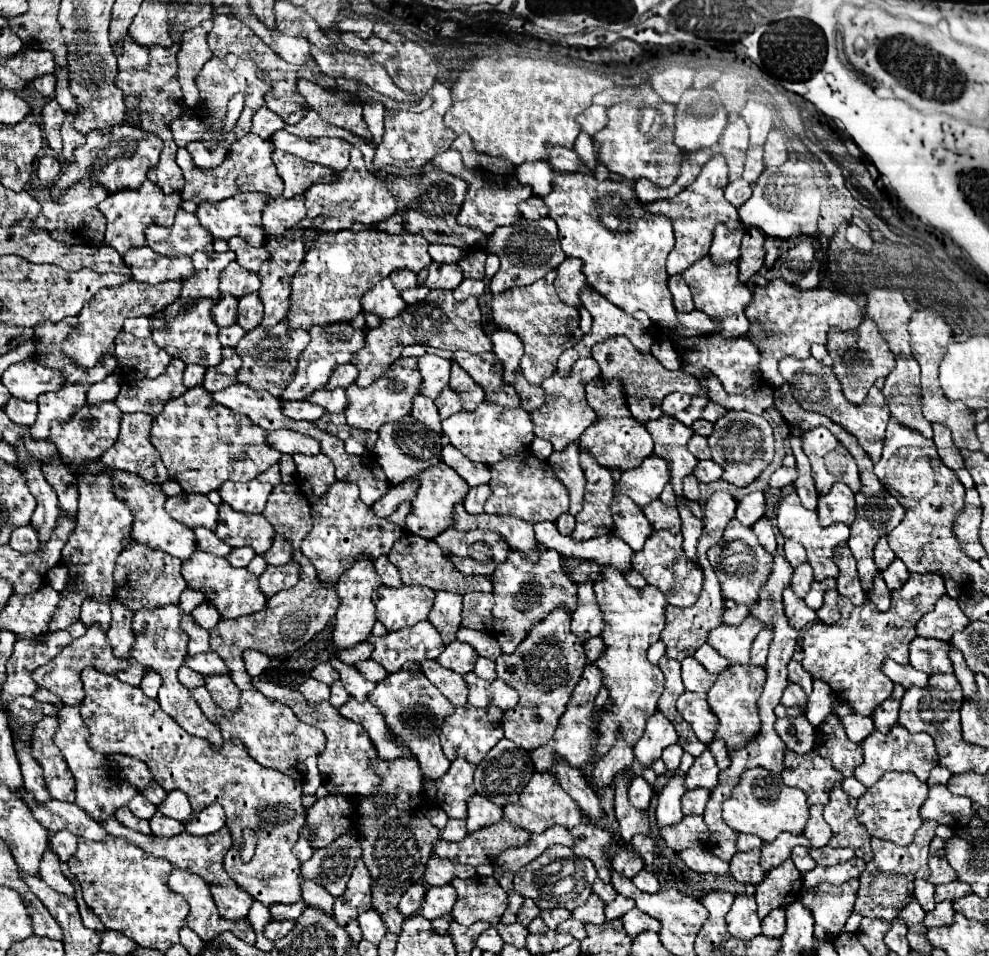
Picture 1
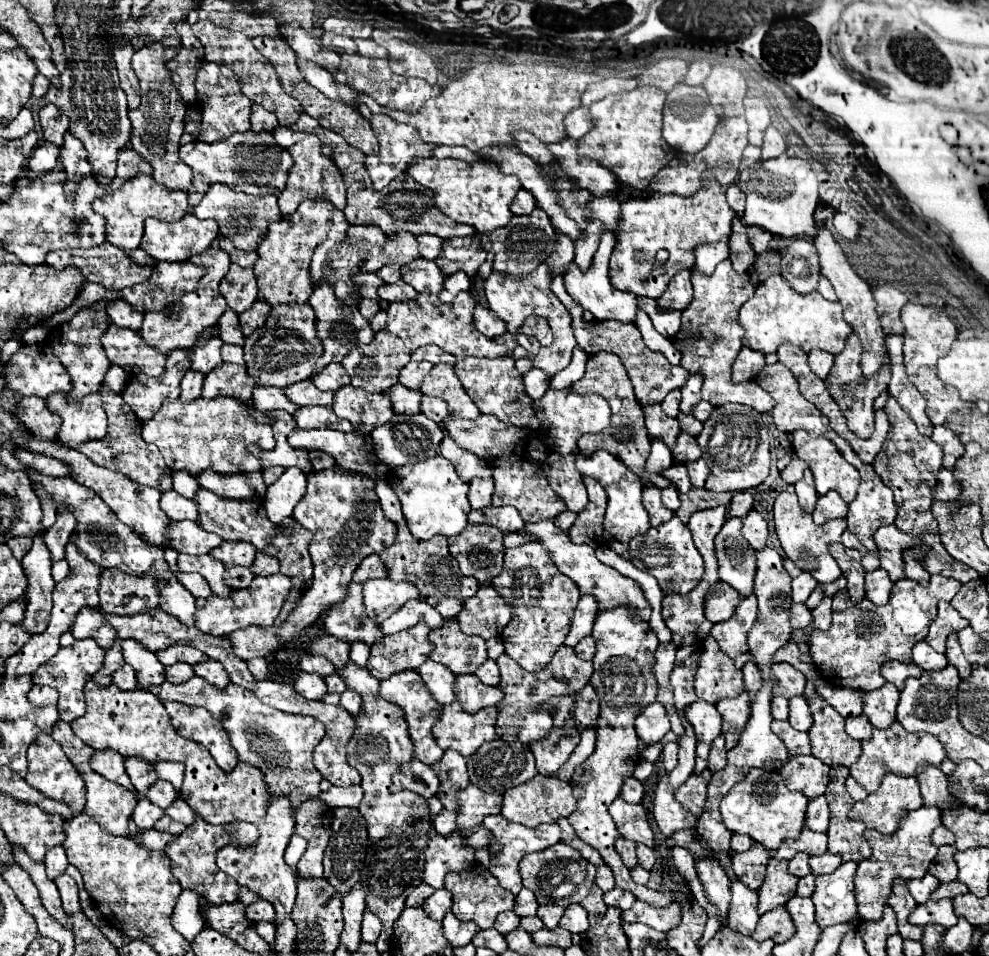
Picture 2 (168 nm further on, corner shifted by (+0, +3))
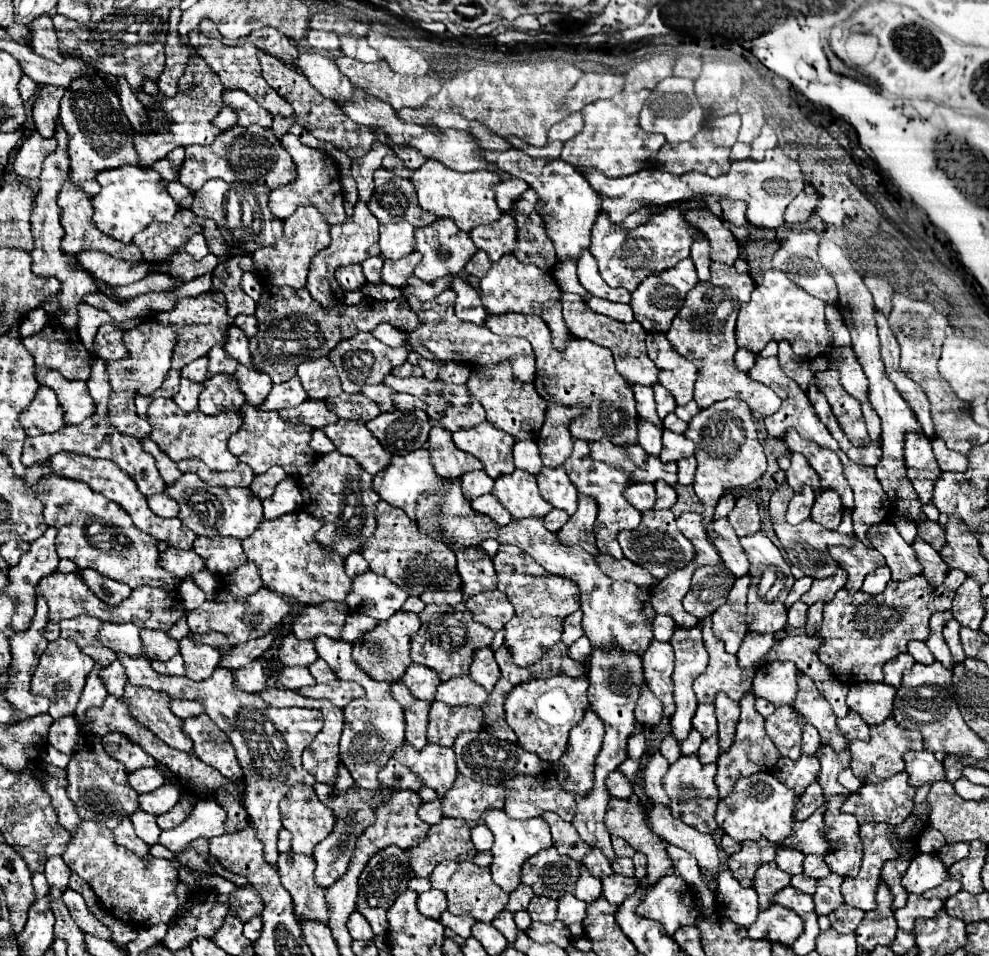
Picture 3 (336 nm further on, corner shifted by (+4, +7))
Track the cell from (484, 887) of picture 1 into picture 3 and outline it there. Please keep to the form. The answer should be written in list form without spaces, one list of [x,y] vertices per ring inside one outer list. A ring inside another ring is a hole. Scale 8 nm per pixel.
[[[445,860],[441,864],[437,864],[437,868],[431,874],[431,886],[445,892],[447,894],[447,902],[449,902],[449,912],[451,914],[469,914],[473,916],[477,922],[491,922],[497,912],[501,912],[509,900],[509,894],[505,894],[493,880],[491,880],[491,870],[489,868],[481,868],[471,860],[463,860],[463,862],[453,862],[453,860]]]

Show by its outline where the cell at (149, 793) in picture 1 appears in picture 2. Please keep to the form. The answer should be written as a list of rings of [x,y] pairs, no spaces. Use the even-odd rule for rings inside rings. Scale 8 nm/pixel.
[[[127,758],[125,760],[125,770],[131,778],[131,784],[135,786],[135,790],[145,796],[149,784],[153,784],[157,780],[157,774],[155,774],[155,768],[151,762],[143,760],[143,758]]]

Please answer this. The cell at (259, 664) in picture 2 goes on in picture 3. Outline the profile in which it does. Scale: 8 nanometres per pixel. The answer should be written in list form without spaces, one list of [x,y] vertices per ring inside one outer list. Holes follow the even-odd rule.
[[[253,660],[247,666],[233,670],[233,676],[235,676],[235,684],[245,692],[257,694],[259,690],[265,688],[265,672],[259,660]]]

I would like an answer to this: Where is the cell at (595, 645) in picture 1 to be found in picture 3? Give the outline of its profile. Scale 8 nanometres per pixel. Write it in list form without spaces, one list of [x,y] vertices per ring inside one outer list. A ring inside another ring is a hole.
[[[581,636],[575,644],[569,646],[569,652],[567,654],[573,660],[577,660],[577,662],[585,662],[589,658],[589,654],[591,654],[591,642],[589,642],[589,638],[587,636]]]

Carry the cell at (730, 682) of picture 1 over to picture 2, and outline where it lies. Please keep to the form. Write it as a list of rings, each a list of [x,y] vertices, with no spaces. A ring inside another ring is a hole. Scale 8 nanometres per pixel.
[[[743,692],[737,698],[725,698],[717,704],[717,710],[723,716],[723,736],[727,740],[725,748],[731,750],[739,742],[739,736],[751,716],[749,696]]]

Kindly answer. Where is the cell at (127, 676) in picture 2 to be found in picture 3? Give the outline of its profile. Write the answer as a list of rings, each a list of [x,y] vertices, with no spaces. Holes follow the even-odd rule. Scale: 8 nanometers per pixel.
[[[119,660],[109,664],[109,668],[103,668],[101,678],[103,678],[103,684],[105,684],[109,694],[123,696],[125,686],[127,686],[127,676],[125,676],[125,668],[123,668],[123,664]]]

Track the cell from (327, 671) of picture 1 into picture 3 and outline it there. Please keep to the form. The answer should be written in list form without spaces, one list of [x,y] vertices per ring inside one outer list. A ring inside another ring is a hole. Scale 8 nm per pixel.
[[[293,634],[283,636],[279,646],[279,660],[285,666],[309,666],[319,658],[315,646],[311,642],[297,640]]]

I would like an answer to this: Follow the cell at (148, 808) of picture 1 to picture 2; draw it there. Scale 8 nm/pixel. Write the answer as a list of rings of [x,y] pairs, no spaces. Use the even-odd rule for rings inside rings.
[[[141,798],[133,810],[133,820],[143,830],[151,830],[155,826],[157,818],[161,818],[161,816],[163,816],[163,810],[157,808],[155,804],[149,804],[149,800],[145,800],[145,798]]]

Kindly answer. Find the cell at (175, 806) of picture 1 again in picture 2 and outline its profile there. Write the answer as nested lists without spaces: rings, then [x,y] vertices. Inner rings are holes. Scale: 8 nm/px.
[[[157,780],[157,782],[147,790],[145,798],[151,800],[153,804],[157,804],[159,808],[167,808],[167,806],[177,798],[177,792],[175,792],[175,788],[173,788],[169,782]]]

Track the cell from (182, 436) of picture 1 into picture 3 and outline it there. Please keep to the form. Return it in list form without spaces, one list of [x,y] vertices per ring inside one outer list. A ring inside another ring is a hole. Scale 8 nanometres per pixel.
[[[155,398],[149,404],[147,420],[153,426],[149,440],[153,440],[161,452],[165,452],[171,460],[181,462],[185,458],[197,458],[203,460],[211,470],[227,472],[231,468],[237,468],[237,456],[233,456],[227,450],[227,442],[237,428],[241,428],[241,412],[233,412],[229,408],[221,410],[217,416],[209,416],[203,412],[183,412],[177,408],[177,404],[171,398]]]

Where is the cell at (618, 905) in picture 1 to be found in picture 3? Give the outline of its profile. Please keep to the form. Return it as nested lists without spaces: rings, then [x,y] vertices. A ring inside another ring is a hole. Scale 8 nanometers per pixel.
[[[611,874],[603,880],[603,896],[611,904],[623,904],[627,896],[633,896],[637,890],[637,878],[625,878],[619,874]]]

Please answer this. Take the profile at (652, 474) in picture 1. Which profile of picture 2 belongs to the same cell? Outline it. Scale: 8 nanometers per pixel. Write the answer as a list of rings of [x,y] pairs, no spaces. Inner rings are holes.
[[[653,440],[651,442],[651,454],[647,458],[647,472],[655,472],[661,474],[665,468],[669,468],[673,464],[671,460],[671,450],[665,448],[665,444],[661,440]]]

